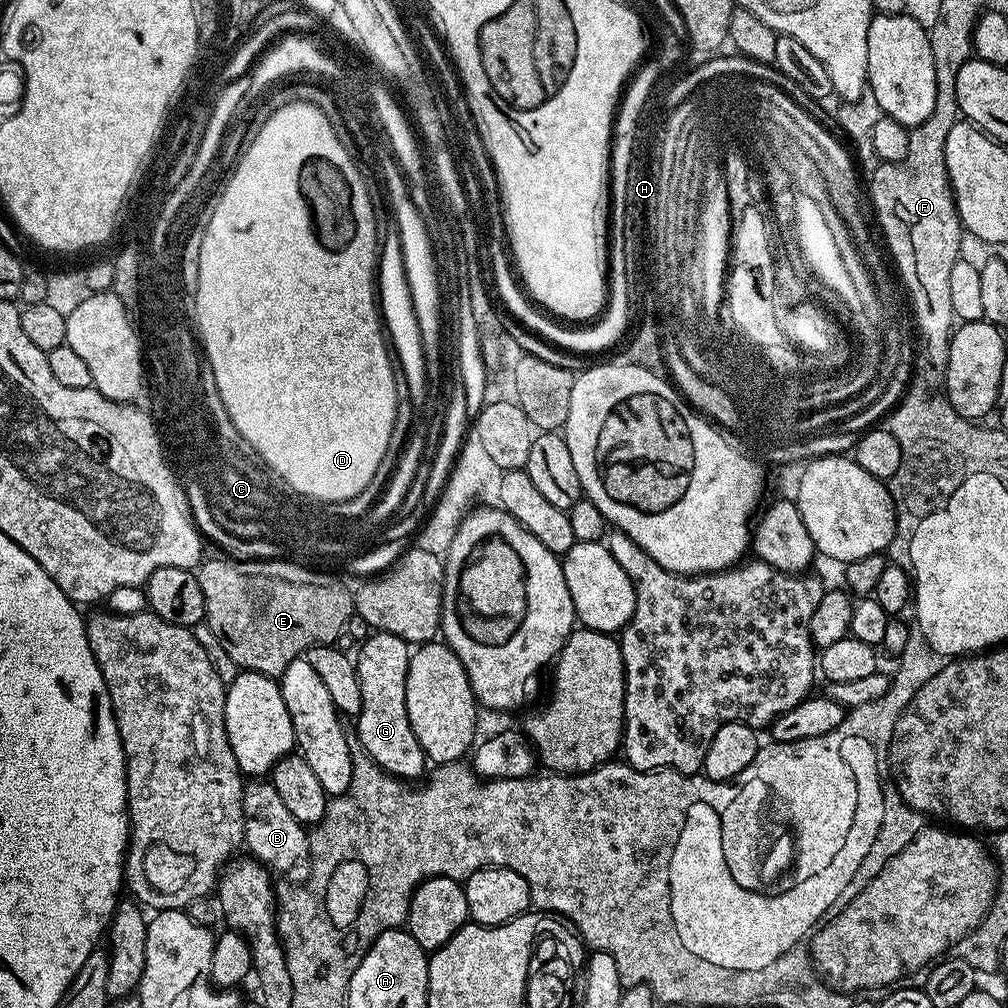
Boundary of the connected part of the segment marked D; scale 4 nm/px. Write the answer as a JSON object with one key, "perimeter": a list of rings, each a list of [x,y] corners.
{"perimeter":[[[295,102],[284,104],[260,129],[256,137],[241,151],[240,159],[231,169],[223,185],[220,201],[212,204],[213,216],[209,218],[206,234],[200,237],[201,257],[198,258],[197,322],[196,331],[202,341],[202,352],[207,367],[217,384],[218,394],[225,404],[234,426],[257,451],[268,456],[271,464],[292,480],[302,494],[327,495],[335,502],[354,498],[378,470],[382,454],[393,443],[392,431],[396,417],[396,391],[394,370],[390,370],[389,341],[378,307],[378,224],[372,209],[372,196],[356,169],[353,153],[338,142],[334,126],[318,110],[318,106]]]}

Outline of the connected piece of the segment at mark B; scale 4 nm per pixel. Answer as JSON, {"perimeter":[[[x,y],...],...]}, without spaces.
{"perimeter":[[[254,780],[245,785],[243,796],[245,847],[255,859],[271,871],[288,872],[300,862],[309,859],[309,833],[300,824],[285,802],[266,780]]]}

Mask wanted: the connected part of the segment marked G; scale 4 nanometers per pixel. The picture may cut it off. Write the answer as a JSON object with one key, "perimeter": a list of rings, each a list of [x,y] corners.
{"perimeter":[[[373,631],[368,639],[359,645],[359,648],[360,653],[354,656],[356,676],[360,679],[360,721],[356,724],[356,732],[360,735],[359,747],[367,752],[372,761],[379,768],[384,769],[389,776],[403,778],[408,782],[415,781],[412,780],[415,776],[425,775],[426,757],[418,738],[414,738],[414,730],[406,714],[406,674],[408,673],[410,645],[389,632]]]}

